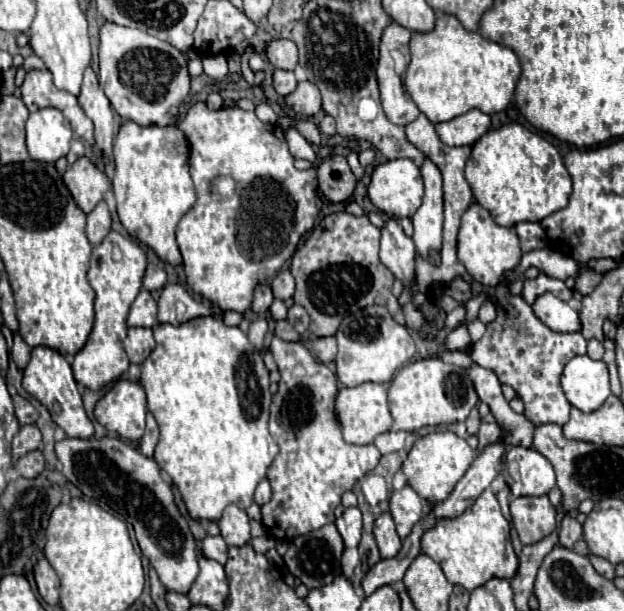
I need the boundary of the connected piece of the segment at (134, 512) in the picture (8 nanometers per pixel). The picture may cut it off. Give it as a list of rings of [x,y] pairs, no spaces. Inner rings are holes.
[[[62,438],[56,442],[56,456],[62,464],[62,474],[82,490],[90,500],[110,506],[126,522],[132,522],[142,554],[156,568],[162,586],[168,592],[188,594],[198,576],[196,540],[180,516],[172,488],[162,480],[156,460],[118,438]]]

